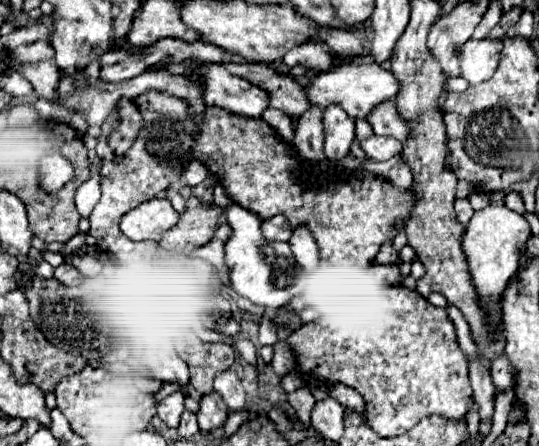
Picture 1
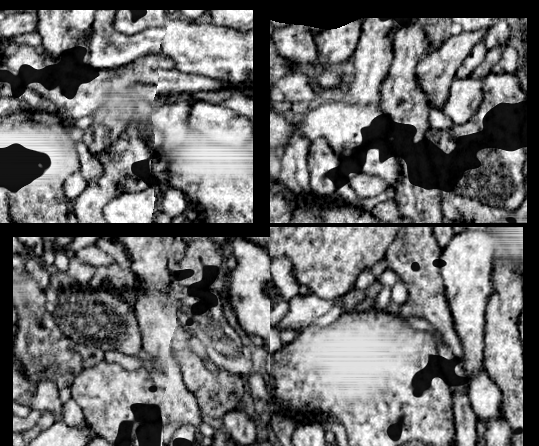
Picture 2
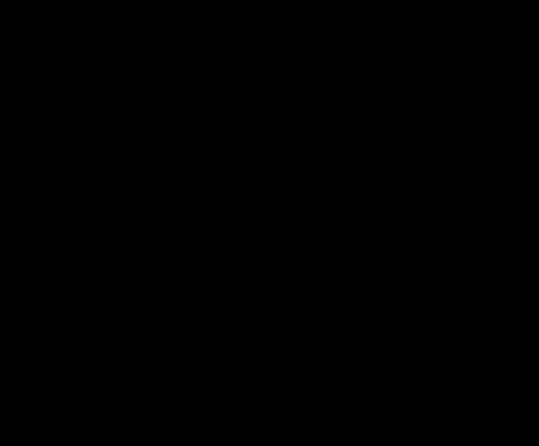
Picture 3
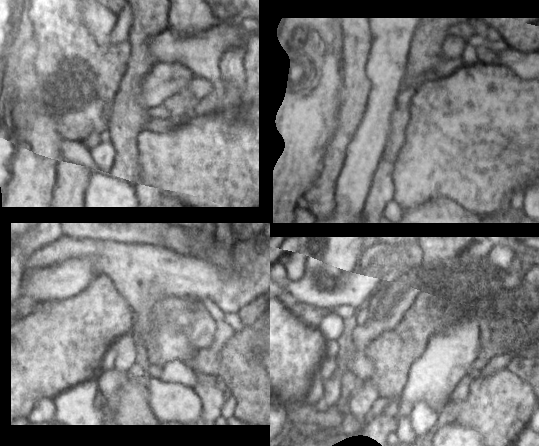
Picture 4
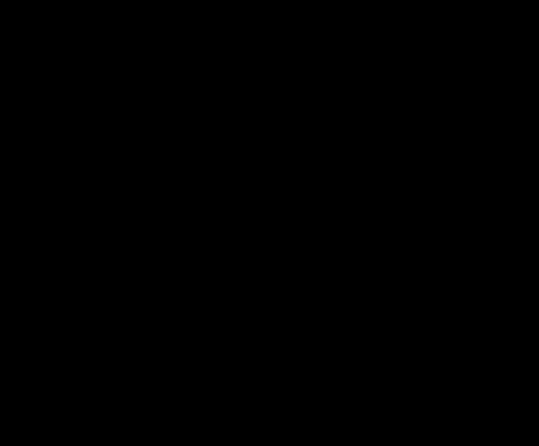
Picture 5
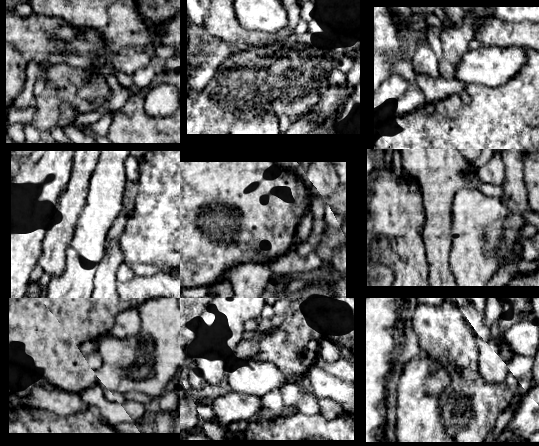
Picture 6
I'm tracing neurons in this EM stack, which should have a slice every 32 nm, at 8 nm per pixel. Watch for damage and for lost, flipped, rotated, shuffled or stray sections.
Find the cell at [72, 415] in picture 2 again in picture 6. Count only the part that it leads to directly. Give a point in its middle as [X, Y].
[330, 351]

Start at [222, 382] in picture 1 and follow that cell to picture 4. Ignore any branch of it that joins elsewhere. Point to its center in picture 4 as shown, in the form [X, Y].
[362, 401]

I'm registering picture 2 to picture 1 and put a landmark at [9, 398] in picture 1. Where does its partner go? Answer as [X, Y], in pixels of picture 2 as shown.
[24, 392]

